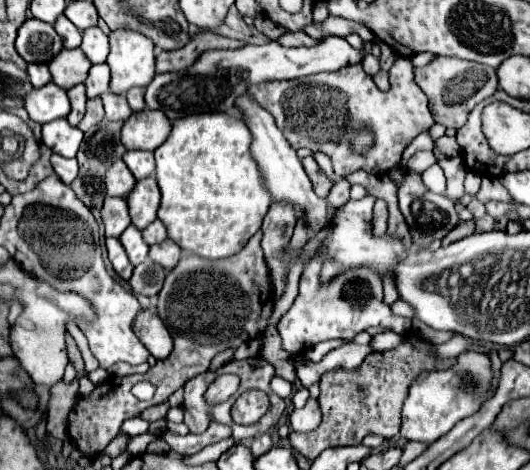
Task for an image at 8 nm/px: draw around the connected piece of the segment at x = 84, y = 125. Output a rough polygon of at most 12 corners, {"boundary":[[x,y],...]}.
{"boundary":[[100,97],[88,99],[78,129],[88,131],[104,119]]}

